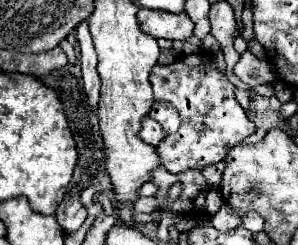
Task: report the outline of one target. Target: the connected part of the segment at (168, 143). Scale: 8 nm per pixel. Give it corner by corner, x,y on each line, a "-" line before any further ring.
210,54
182,56
166,66
156,64
150,72
154,100
168,100
172,106
176,106
182,118
178,132
174,136
164,138
156,148
160,152
160,162
172,174
220,162
230,146
240,144
244,138
256,132
256,126
248,120
244,108
234,98
234,84
222,72
216,70
214,62
208,56

